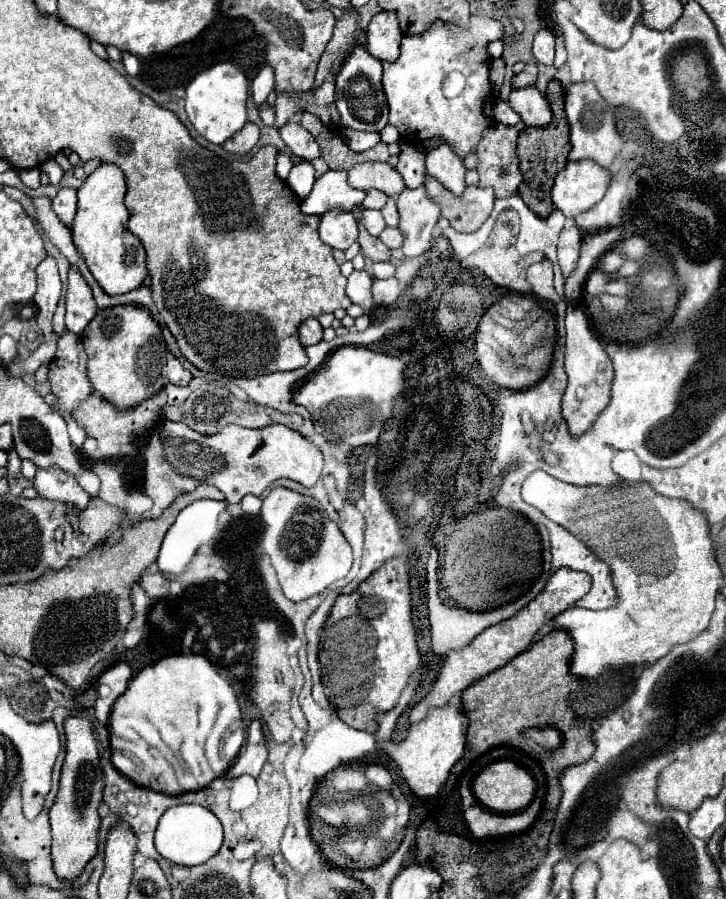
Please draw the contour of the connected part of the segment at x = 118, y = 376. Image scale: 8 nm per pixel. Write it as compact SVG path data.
M117 305L117 307L107 307L99 309L95 319L87 325L87 329L81 333L85 351L87 351L87 377L95 389L97 395L103 399L111 401L117 409L131 409L139 405L143 399L155 395L163 383L167 381L165 377L165 351L167 345L161 337L161 327L153 319L147 309L139 305Z

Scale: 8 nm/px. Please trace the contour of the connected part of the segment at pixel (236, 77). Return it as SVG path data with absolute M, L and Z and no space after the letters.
M217 63L205 71L201 71L187 87L185 111L193 127L211 143L221 145L225 139L233 137L247 121L247 91L249 81L235 63Z

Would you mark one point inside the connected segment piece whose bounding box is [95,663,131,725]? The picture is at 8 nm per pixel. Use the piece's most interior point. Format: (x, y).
(114, 681)

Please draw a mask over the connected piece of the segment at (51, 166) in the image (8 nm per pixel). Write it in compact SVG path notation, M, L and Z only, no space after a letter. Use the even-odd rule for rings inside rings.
M53 159L45 161L45 163L41 165L41 169L49 175L49 183L51 183L51 185L57 185L57 183L61 181L61 177L63 177L63 169L61 169Z

